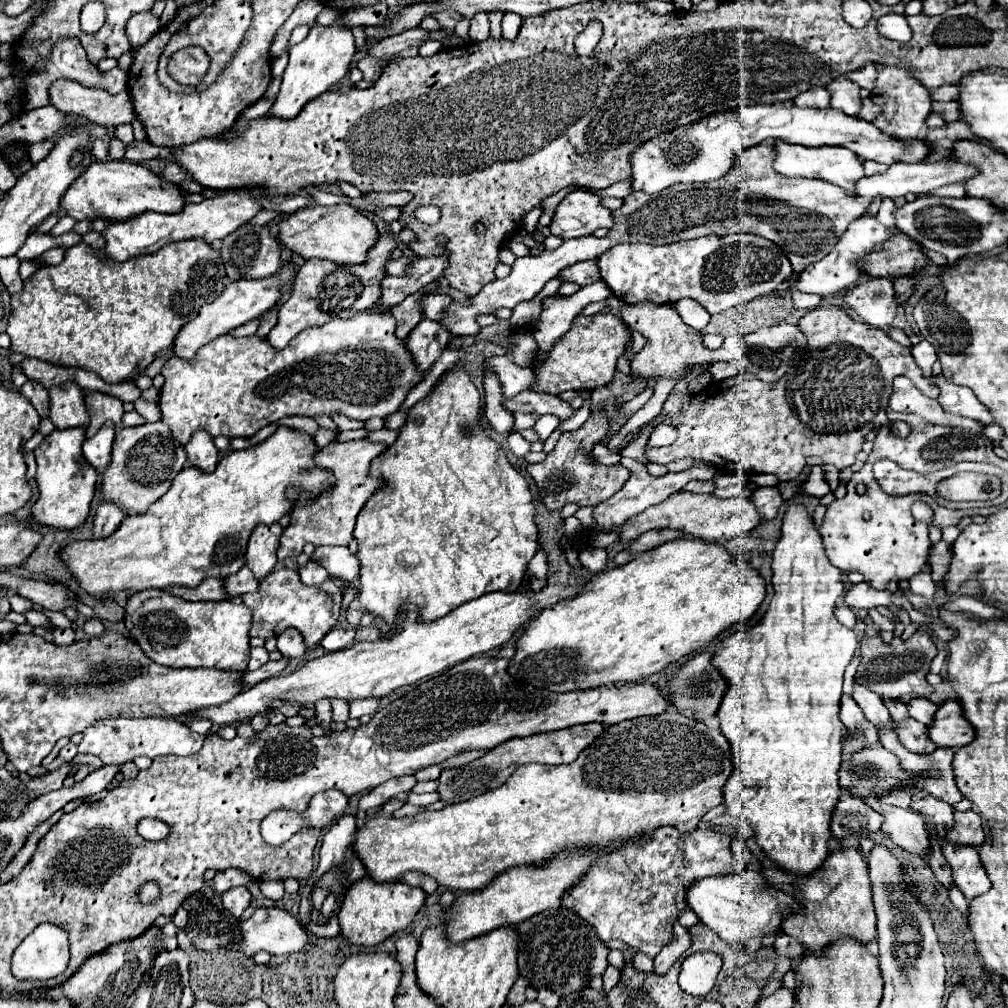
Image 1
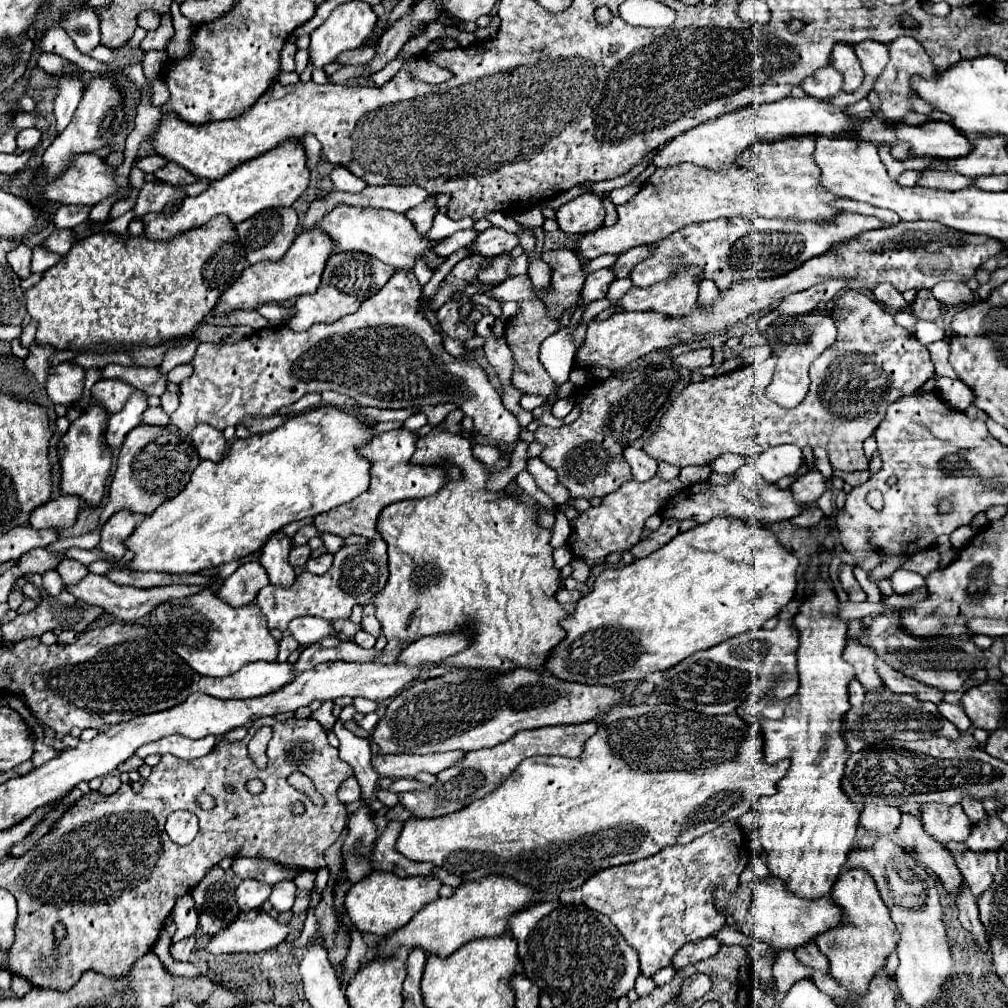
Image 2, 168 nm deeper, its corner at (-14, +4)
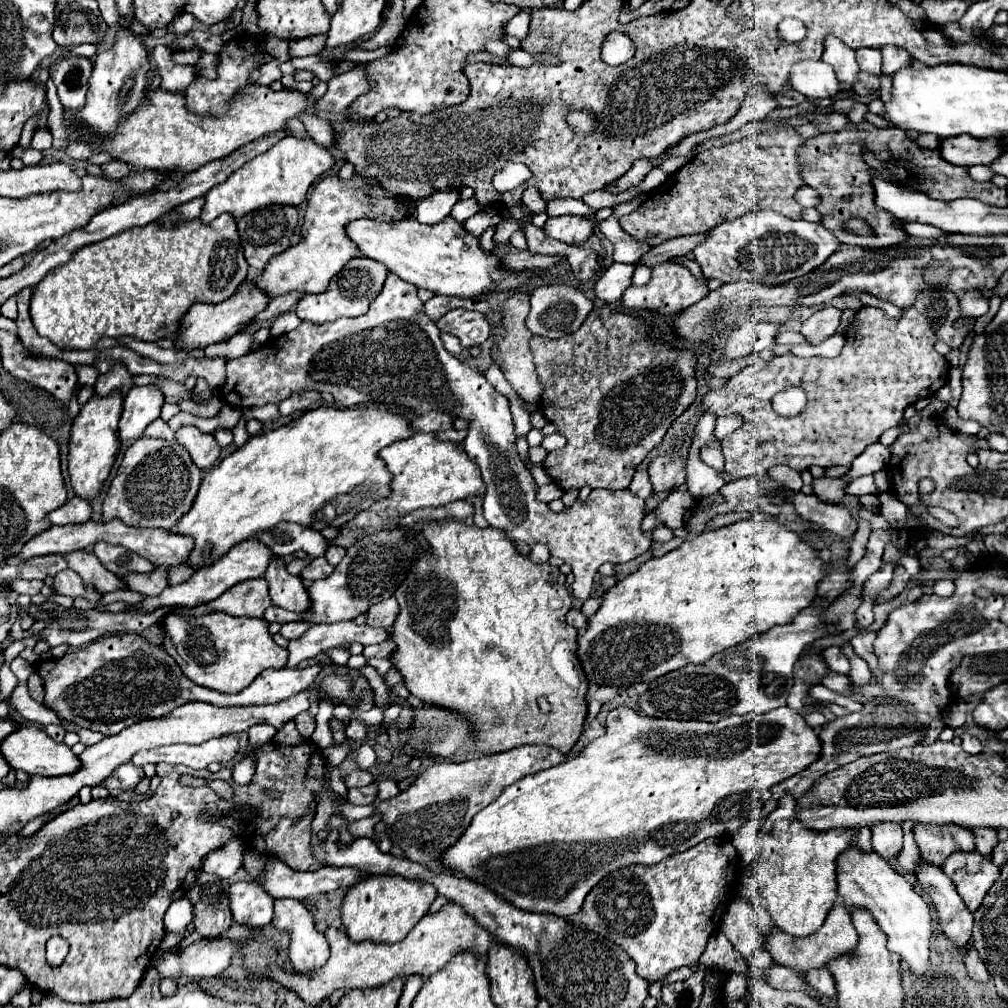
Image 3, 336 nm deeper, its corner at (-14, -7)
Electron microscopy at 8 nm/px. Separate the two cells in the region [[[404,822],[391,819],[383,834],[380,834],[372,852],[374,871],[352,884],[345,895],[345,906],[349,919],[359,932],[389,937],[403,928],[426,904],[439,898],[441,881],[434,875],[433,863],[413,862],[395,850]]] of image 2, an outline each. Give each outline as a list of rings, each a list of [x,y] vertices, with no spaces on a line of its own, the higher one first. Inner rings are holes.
[[[391,819],[383,834],[380,834],[376,846],[372,852],[371,863],[374,870],[391,872],[400,878],[412,876],[433,876],[433,863],[413,862],[404,858],[400,852],[395,850],[395,843],[399,837],[404,822]]]
[[[374,870],[347,890],[347,914],[359,932],[386,938],[408,924],[426,904],[437,900],[441,886],[435,875],[400,878],[391,872]]]

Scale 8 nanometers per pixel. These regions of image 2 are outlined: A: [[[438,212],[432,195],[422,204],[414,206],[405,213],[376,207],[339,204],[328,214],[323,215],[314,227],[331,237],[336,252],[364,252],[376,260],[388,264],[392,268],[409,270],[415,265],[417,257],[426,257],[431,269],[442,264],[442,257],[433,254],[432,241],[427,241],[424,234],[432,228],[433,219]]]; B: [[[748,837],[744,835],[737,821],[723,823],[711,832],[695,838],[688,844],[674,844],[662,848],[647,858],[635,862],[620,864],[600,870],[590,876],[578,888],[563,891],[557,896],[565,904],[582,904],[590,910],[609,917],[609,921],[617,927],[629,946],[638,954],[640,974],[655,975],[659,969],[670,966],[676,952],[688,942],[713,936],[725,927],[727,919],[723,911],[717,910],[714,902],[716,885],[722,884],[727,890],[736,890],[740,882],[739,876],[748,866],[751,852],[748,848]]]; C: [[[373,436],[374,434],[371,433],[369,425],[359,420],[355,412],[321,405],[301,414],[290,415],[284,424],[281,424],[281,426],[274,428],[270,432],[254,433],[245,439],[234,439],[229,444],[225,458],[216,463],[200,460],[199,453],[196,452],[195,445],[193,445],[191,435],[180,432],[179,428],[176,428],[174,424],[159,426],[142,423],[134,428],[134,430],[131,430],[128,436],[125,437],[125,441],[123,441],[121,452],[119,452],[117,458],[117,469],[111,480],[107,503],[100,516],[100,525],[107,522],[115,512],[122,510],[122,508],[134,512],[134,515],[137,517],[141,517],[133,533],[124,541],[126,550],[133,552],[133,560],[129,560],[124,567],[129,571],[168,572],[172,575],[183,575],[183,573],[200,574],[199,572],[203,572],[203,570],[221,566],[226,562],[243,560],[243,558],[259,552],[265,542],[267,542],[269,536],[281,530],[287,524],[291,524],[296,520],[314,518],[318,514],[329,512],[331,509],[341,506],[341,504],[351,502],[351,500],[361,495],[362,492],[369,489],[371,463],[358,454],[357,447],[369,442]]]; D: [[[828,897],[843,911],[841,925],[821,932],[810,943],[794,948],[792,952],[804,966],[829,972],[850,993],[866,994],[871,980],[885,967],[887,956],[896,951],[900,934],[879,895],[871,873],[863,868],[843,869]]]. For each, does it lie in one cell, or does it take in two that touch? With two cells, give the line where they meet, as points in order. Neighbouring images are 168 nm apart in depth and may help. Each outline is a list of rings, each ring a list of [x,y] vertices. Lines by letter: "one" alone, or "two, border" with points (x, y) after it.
A: two, border (404, 213), (412, 226), (423, 235)
B: one
C: two, border (201, 460), (192, 470), (188, 482), (173, 497), (163, 501), (151, 513), (140, 516)
D: two, border (812, 940), (826, 957), (829, 971)

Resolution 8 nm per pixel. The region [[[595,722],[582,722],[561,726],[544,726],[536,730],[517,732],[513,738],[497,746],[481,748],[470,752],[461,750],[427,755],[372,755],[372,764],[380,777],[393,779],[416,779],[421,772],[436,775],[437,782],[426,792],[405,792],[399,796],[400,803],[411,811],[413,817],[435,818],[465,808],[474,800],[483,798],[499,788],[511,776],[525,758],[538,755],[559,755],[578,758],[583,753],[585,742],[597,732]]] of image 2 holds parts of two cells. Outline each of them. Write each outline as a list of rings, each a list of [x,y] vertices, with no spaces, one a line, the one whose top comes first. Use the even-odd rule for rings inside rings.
[[[582,722],[582,724],[544,726],[536,730],[517,732],[513,738],[497,746],[465,753],[464,759],[456,766],[439,772],[436,775],[437,782],[426,792],[401,793],[400,803],[417,818],[435,818],[456,812],[499,788],[525,758],[538,755],[578,758],[583,753],[585,742],[596,734],[597,729],[598,724],[595,722]]]
[[[464,751],[427,755],[372,755],[372,764],[380,777],[393,779],[416,779],[421,772],[437,775],[442,770],[456,766],[465,757]]]

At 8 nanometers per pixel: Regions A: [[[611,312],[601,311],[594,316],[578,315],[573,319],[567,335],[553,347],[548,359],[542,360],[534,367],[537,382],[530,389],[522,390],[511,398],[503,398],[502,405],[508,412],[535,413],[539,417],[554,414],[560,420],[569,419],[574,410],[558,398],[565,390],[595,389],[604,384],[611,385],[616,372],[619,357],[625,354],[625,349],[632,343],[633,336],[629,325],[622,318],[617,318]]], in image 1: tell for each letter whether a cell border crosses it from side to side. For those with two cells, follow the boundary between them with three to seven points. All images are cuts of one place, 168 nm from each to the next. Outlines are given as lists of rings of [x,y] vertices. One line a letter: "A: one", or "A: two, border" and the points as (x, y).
A: two, border (529, 389), (545, 391), (557, 396)

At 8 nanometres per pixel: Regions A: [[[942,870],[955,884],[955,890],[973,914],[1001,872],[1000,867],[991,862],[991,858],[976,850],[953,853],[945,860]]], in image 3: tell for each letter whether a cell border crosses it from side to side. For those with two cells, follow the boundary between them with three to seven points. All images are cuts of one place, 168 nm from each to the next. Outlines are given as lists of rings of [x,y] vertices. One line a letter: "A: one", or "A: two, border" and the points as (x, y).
A: one

